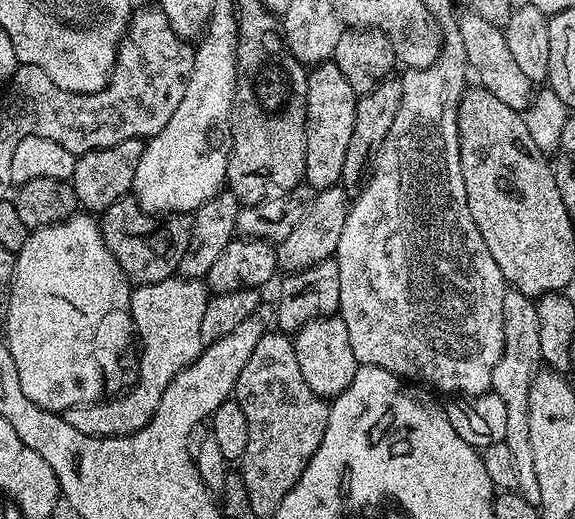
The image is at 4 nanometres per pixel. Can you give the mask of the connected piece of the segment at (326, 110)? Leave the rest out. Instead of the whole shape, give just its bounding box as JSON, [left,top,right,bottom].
[305,60,357,191]

